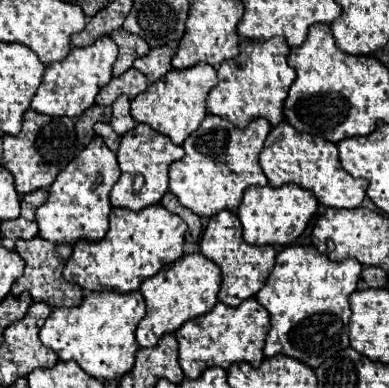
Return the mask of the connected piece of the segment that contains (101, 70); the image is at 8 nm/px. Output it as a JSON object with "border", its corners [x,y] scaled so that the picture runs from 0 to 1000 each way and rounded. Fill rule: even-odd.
{"border":[[[267,90],[226,121],[190,121],[170,152],[118,168],[108,214],[82,255],[82,281],[113,296],[201,302],[242,265],[242,250],[252,245],[252,235],[283,209],[288,162],[298,157],[298,142],[303,142],[298,111],[278,90]]]}

